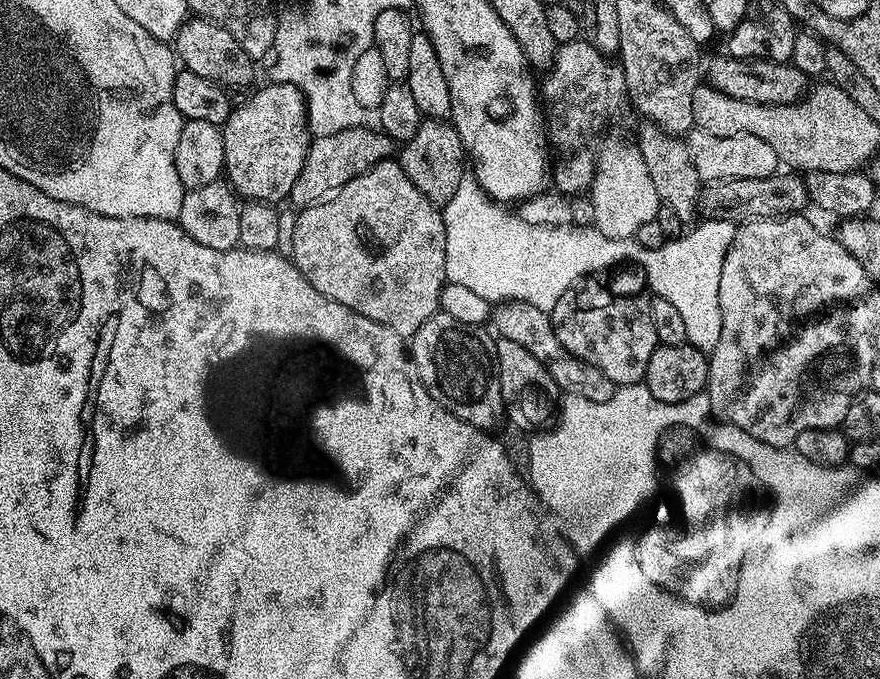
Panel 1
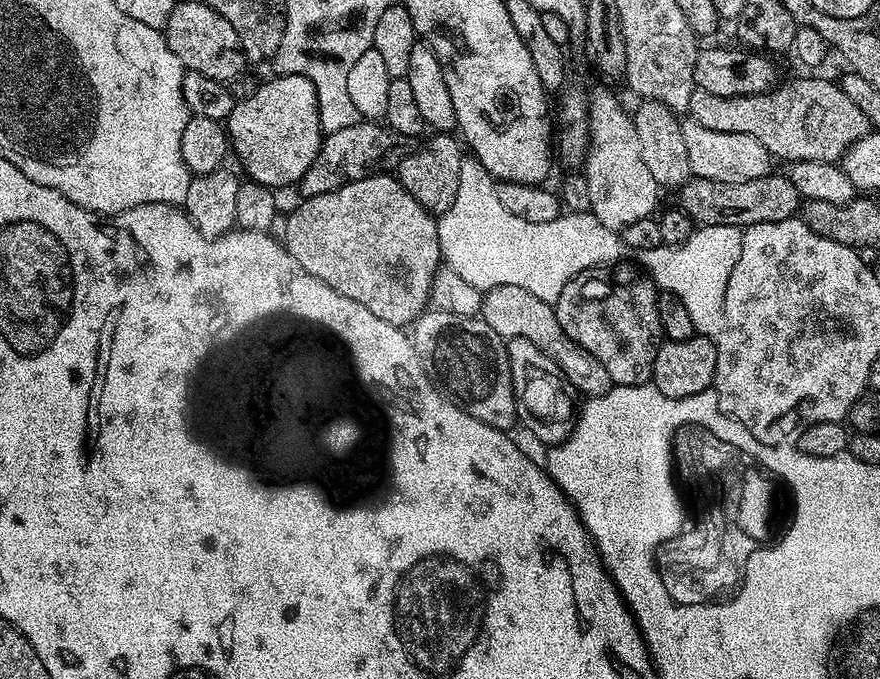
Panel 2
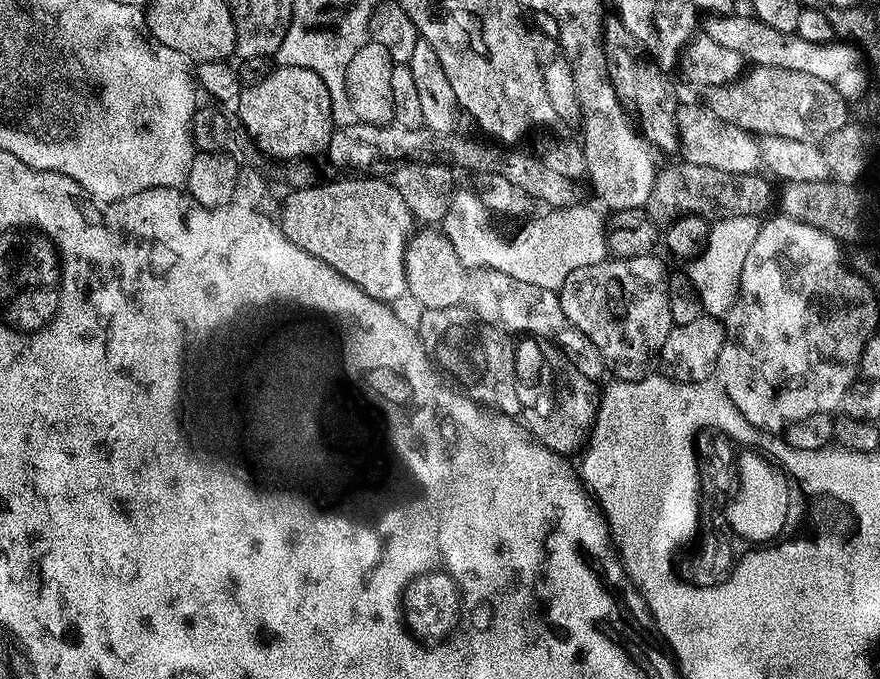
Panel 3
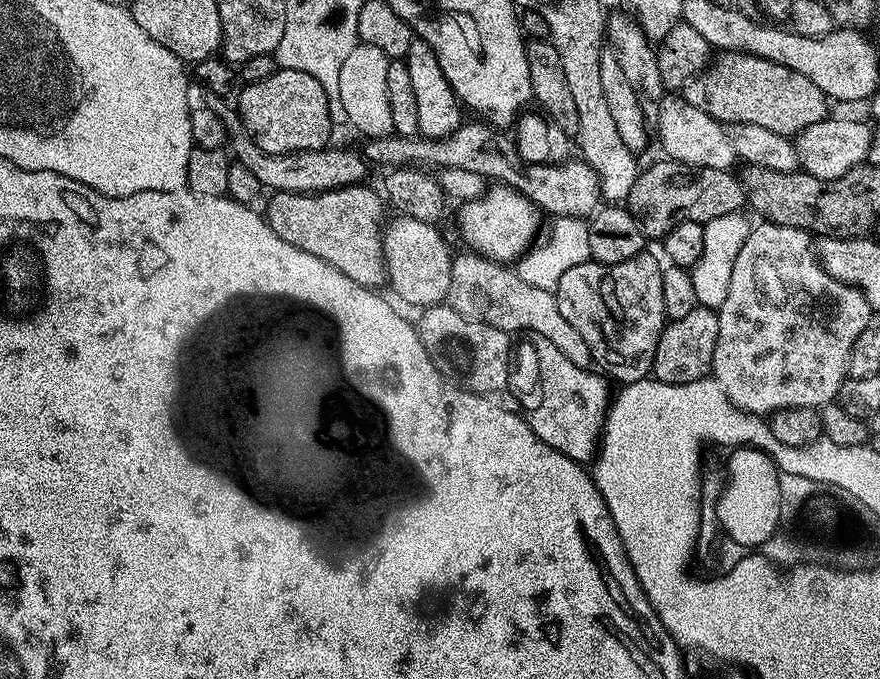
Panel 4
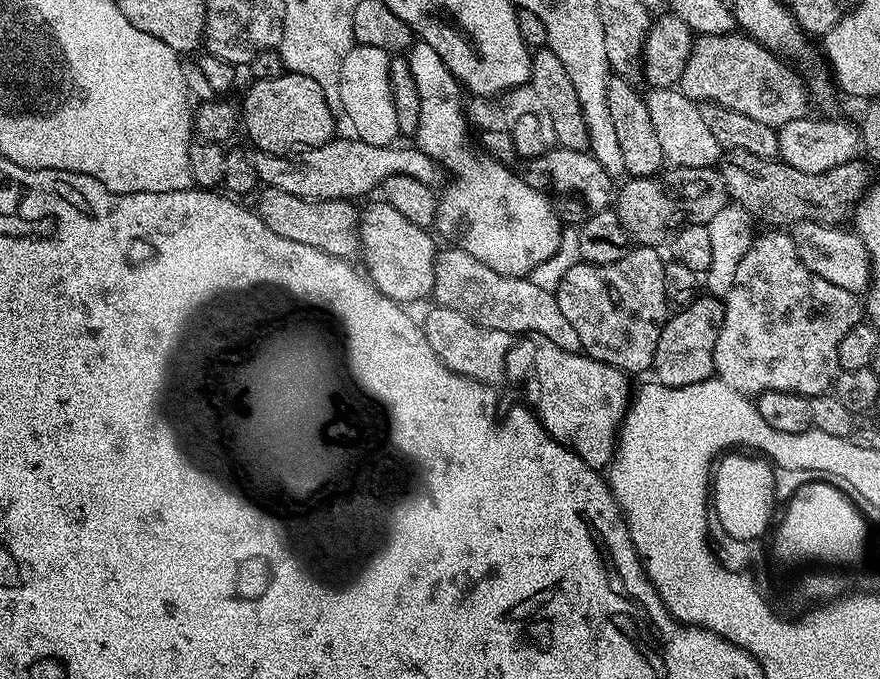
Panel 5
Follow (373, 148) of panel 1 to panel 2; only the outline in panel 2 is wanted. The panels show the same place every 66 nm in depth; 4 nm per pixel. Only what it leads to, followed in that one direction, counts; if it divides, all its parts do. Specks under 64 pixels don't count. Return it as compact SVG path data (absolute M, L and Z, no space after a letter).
M361 122L346 126L346 130L329 132L321 139L320 149L310 162L310 170L298 181L300 196L307 198L333 192L349 180L360 180L364 176L379 173L381 170L395 170L410 151L409 137L398 134L394 129L380 122Z

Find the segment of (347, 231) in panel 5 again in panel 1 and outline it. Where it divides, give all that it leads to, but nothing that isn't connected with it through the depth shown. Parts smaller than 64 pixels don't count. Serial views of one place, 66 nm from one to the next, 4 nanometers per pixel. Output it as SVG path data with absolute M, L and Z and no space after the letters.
M389 158L378 162L373 168L366 170L358 178L346 182L346 186L337 188L334 194L317 203L308 205L306 208L299 209L296 213L296 220L293 252L290 259L295 264L296 269L304 275L306 282L310 282L310 286L314 286L314 290L318 290L318 294L322 294L326 298L330 298L334 302L354 310L390 330L394 330L402 338L410 338L435 312L441 311L440 295L446 285L444 274L446 270L444 213L437 205L430 202L430 198L426 198L426 194L422 194L418 190L418 186L414 186L414 182L410 182L410 178L406 178L406 170L402 170L399 159Z

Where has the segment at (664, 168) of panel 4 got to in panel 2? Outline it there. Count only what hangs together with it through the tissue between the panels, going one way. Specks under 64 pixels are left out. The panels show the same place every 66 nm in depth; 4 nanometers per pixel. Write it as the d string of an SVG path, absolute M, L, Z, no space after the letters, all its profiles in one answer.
M769 174L762 178L754 178L750 182L714 182L701 176L690 178L678 190L680 196L679 207L695 222L701 224L734 224L747 226L749 224L761 224L762 222L782 222L793 219L801 211L802 197L800 191L790 182L787 175Z

